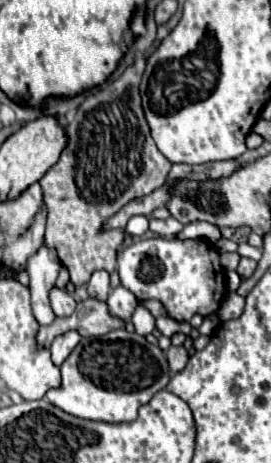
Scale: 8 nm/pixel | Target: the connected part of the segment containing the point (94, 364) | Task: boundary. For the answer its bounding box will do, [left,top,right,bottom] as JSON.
[45,328,169,424]

